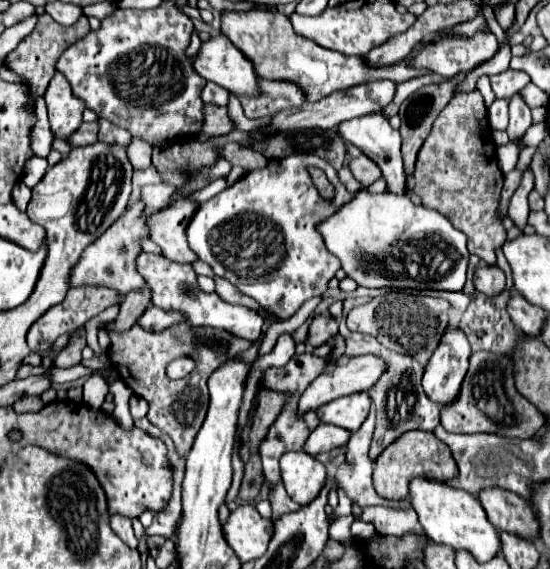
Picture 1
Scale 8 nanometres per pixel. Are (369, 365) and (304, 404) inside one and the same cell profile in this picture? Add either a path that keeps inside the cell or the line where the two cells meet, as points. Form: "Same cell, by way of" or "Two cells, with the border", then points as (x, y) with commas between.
Same cell, by way of (353, 383)

